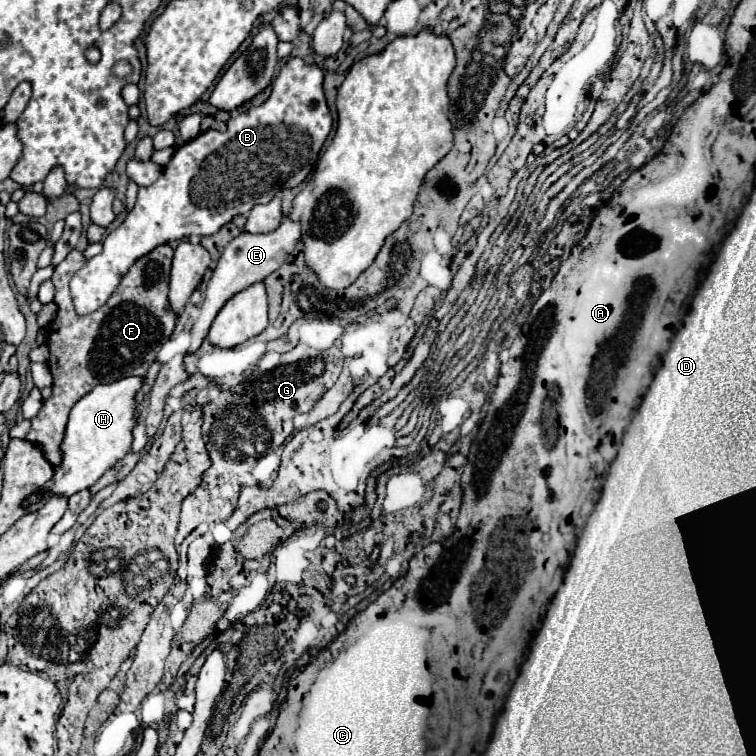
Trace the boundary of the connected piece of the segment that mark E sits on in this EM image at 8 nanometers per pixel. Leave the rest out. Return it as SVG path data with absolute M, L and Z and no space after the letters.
M283 217L283 223L277 231L265 233L265 235L253 235L253 233L241 233L235 239L231 239L231 243L225 247L211 281L207 283L207 291L205 291L205 301L201 305L201 313L197 317L197 321L191 327L191 345L187 349L187 353L195 353L203 339L209 333L209 327L213 323L213 319L217 317L217 313L221 311L221 307L239 291L251 287L253 283L263 281L267 275L271 275L273 271L277 271L283 261L287 259L287 255L293 251L293 247L297 245L301 237L301 225L293 223L289 217Z

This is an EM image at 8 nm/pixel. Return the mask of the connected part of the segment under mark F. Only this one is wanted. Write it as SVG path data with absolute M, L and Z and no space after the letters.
M159 245L145 257L137 259L129 273L121 279L111 299L91 315L79 317L71 303L69 279L85 265L85 261L83 253L73 249L65 261L57 265L51 277L55 285L53 301L59 305L59 313L47 331L47 345L51 351L47 365L53 375L53 393L43 403L39 415L31 419L31 431L27 433L27 441L43 445L45 457L51 465L59 465L61 461L61 433L65 431L71 407L99 383L113 383L127 375L145 373L141 367L155 361L157 351L171 337L177 319L167 301L169 271L173 261L171 245Z

